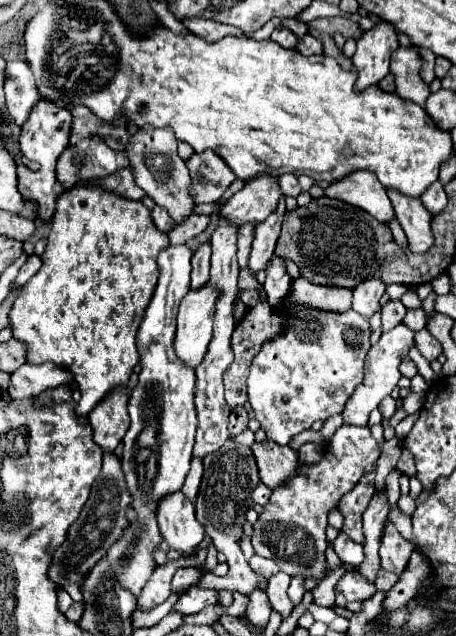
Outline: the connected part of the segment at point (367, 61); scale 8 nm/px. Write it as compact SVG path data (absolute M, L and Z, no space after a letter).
M378 21L372 31L366 31L358 39L352 63L358 71L358 81L354 91L364 91L366 87L378 85L390 71L390 55L398 47L398 37L394 25Z

